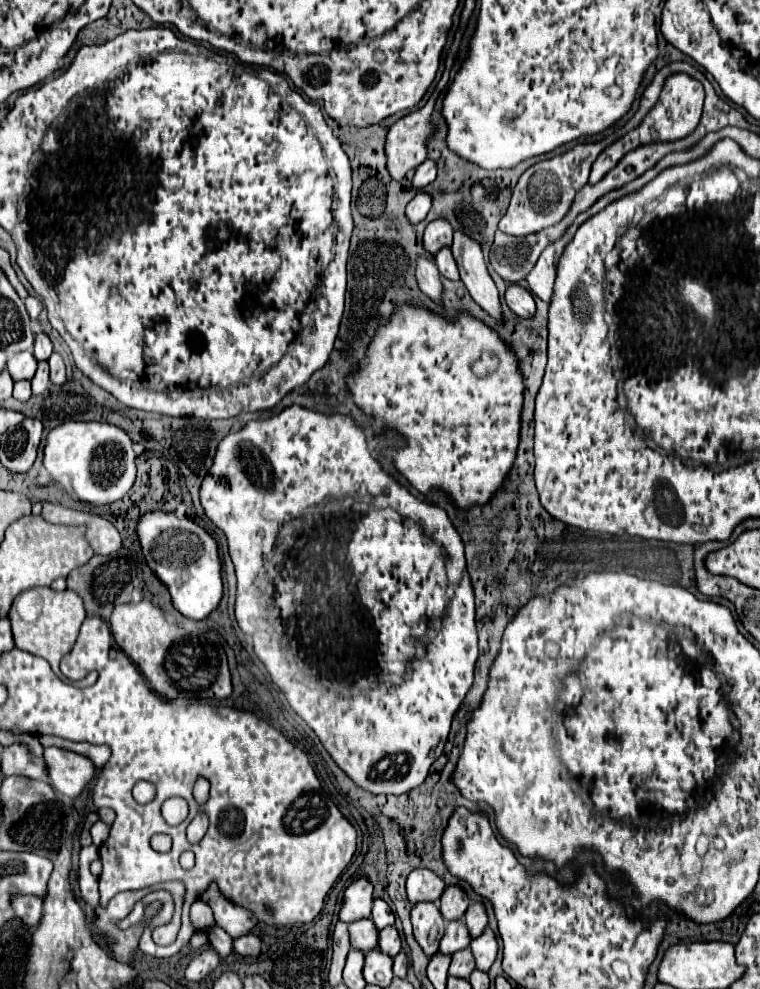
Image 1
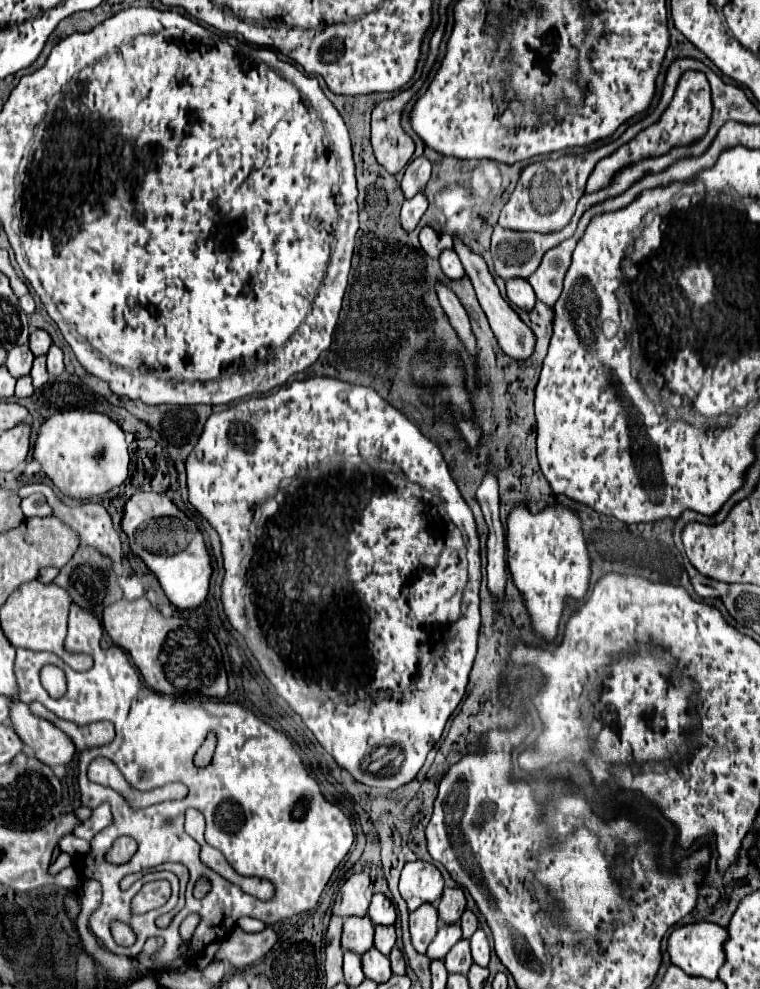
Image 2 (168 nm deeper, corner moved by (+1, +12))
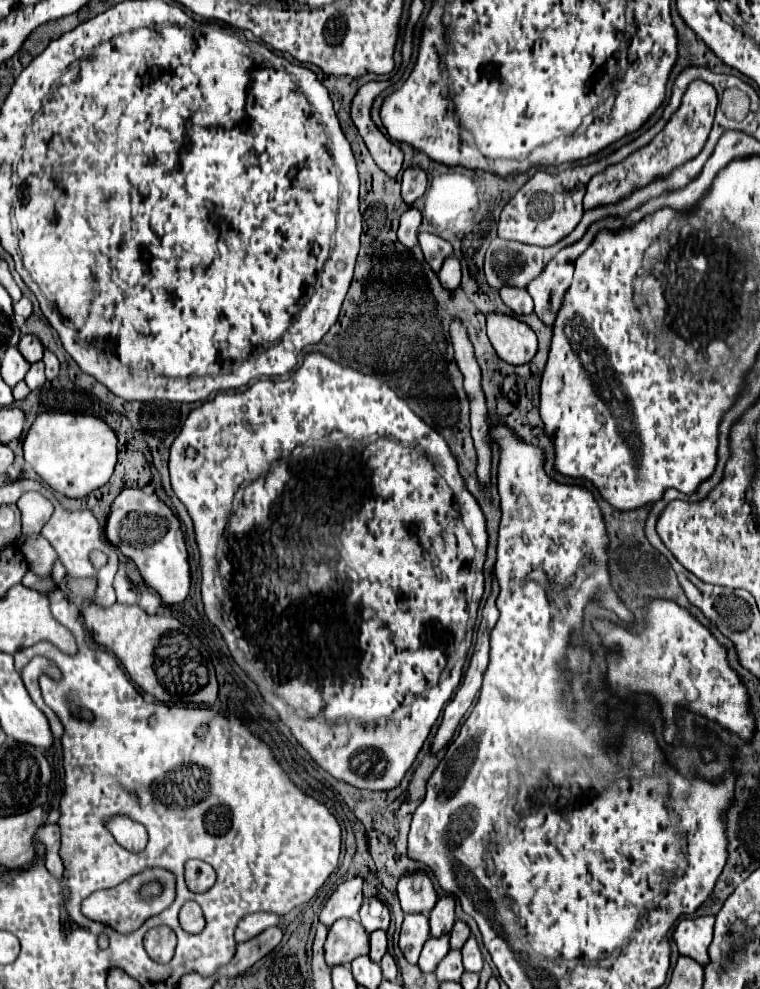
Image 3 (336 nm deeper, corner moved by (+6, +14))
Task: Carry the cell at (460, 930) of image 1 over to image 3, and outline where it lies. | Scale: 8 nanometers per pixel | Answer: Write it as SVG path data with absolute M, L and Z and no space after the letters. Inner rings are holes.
M448 934L438 936L438 938L430 936L424 944L420 960L418 960L418 966L422 966L422 972L434 972L434 968L448 954L448 950L450 950L450 936Z

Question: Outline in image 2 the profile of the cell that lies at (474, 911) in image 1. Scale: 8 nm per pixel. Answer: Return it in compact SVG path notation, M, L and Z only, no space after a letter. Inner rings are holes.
M465 910L463 912L463 916L461 916L461 930L463 930L463 938L471 938L471 934L477 930L477 918L475 918L475 914L471 912L471 910Z

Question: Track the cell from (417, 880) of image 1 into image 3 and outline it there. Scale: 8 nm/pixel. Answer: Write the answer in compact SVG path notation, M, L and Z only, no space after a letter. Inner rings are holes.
M424 870L404 874L396 890L404 914L428 914L438 900L434 884Z

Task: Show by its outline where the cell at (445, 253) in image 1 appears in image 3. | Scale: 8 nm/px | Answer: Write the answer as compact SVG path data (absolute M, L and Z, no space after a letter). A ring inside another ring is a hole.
M448 256L438 272L440 276L440 282L444 288L448 290L454 290L460 286L460 262L454 258L454 256Z

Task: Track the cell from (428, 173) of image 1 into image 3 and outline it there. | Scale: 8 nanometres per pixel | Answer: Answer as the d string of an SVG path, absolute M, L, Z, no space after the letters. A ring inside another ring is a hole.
M410 166L404 170L402 174L402 198L406 204L412 204L416 202L424 190L426 190L426 184L428 184L428 178L426 178L426 172L418 166Z

